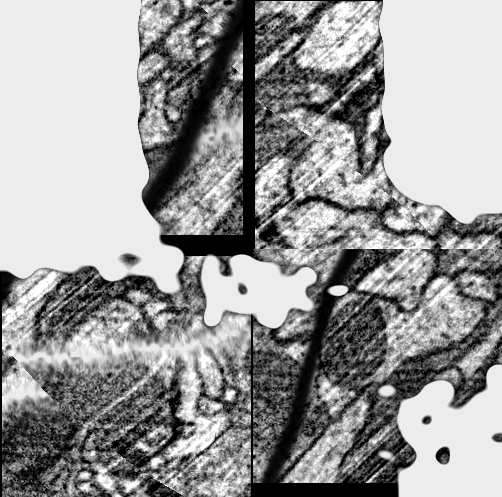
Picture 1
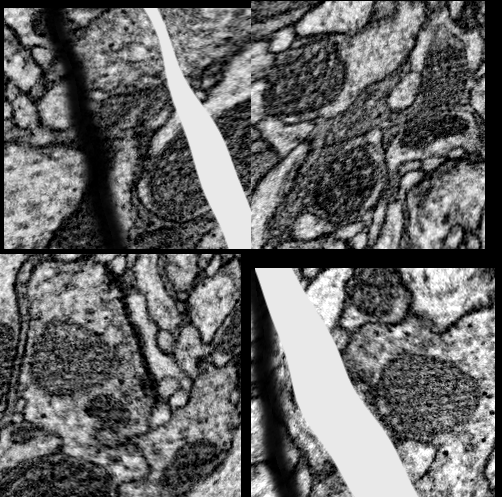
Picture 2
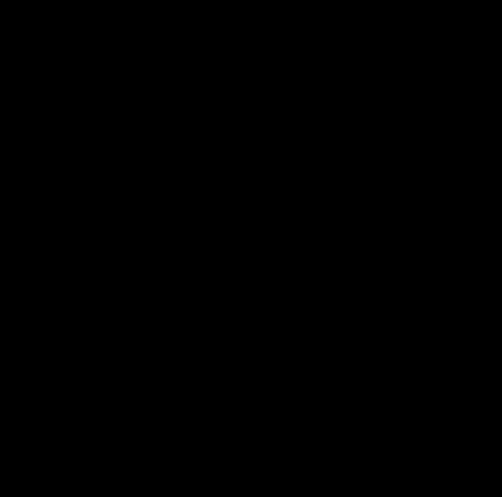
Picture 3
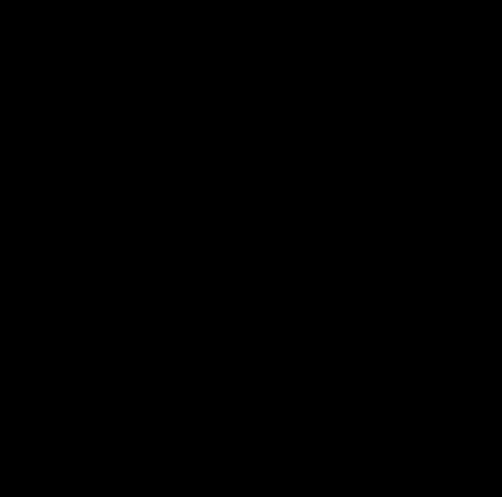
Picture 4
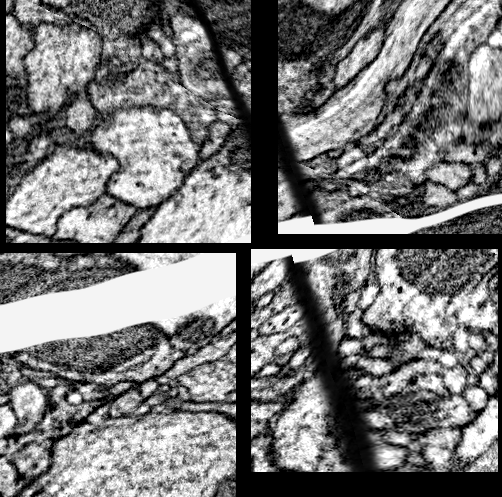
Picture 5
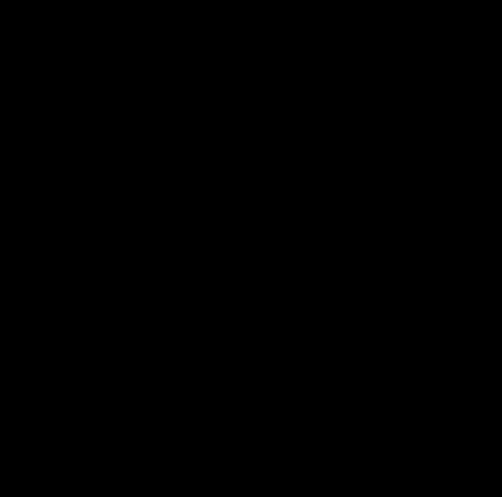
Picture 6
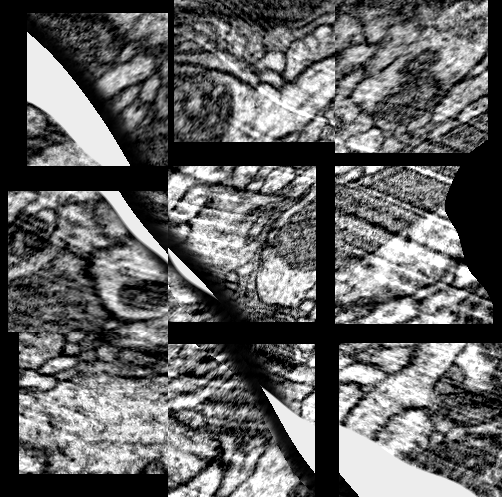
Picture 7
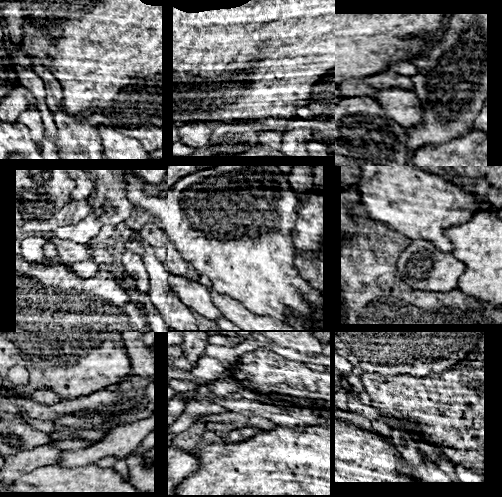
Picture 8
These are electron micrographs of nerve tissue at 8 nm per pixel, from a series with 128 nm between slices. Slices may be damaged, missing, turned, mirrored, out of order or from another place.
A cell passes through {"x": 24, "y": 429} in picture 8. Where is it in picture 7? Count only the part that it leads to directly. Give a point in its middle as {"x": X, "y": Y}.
{"x": 388, "y": 359}

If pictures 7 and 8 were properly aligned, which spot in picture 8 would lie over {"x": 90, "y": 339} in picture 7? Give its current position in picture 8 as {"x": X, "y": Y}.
{"x": 351, "y": 387}

